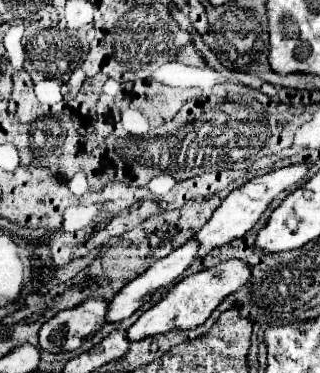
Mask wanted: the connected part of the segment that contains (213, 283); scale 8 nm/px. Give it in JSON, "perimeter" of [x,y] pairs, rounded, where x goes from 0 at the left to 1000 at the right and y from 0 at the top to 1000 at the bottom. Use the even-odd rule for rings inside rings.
{"perimeter":[[[713,694],[713,700],[681,705],[675,716],[631,721],[625,732],[588,737],[550,769],[538,769],[506,807],[494,807],[475,828],[463,828],[456,839],[438,845],[438,855],[400,882],[406,914],[431,914],[431,909],[450,909],[450,903],[525,893],[525,887],[538,887],[550,877],[563,877],[563,882],[606,882],[613,871],[638,866],[663,845],[663,834],[713,791],[725,791],[731,780],[763,769],[775,759],[781,737],[788,737],[781,710],[750,700],[750,694]]]}

